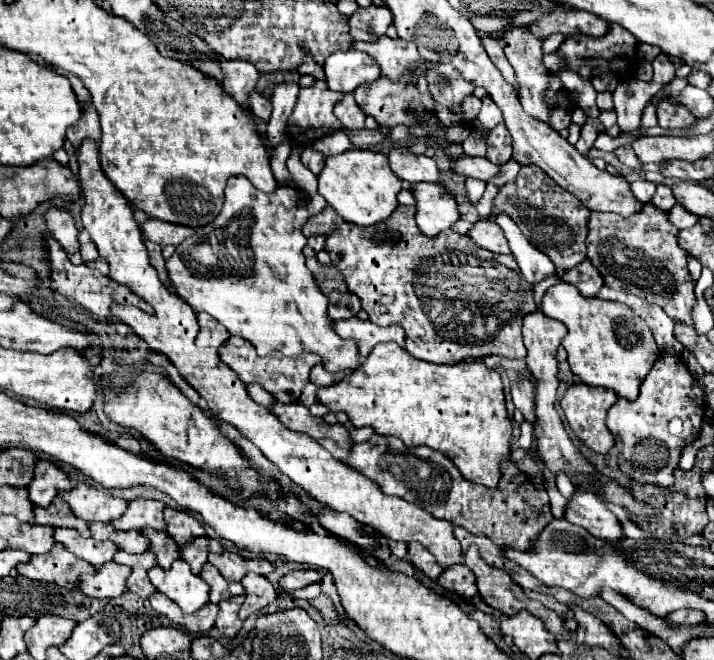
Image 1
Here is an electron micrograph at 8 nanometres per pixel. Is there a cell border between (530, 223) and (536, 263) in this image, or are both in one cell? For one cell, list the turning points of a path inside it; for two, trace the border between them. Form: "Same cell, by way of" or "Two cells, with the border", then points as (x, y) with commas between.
Two cells, with the border (494, 220), (494, 216), (497, 213), (506, 212), (518, 224), (519, 229), (522, 230), (529, 243), (539, 249), (541, 253), (547, 255), (559, 272)

